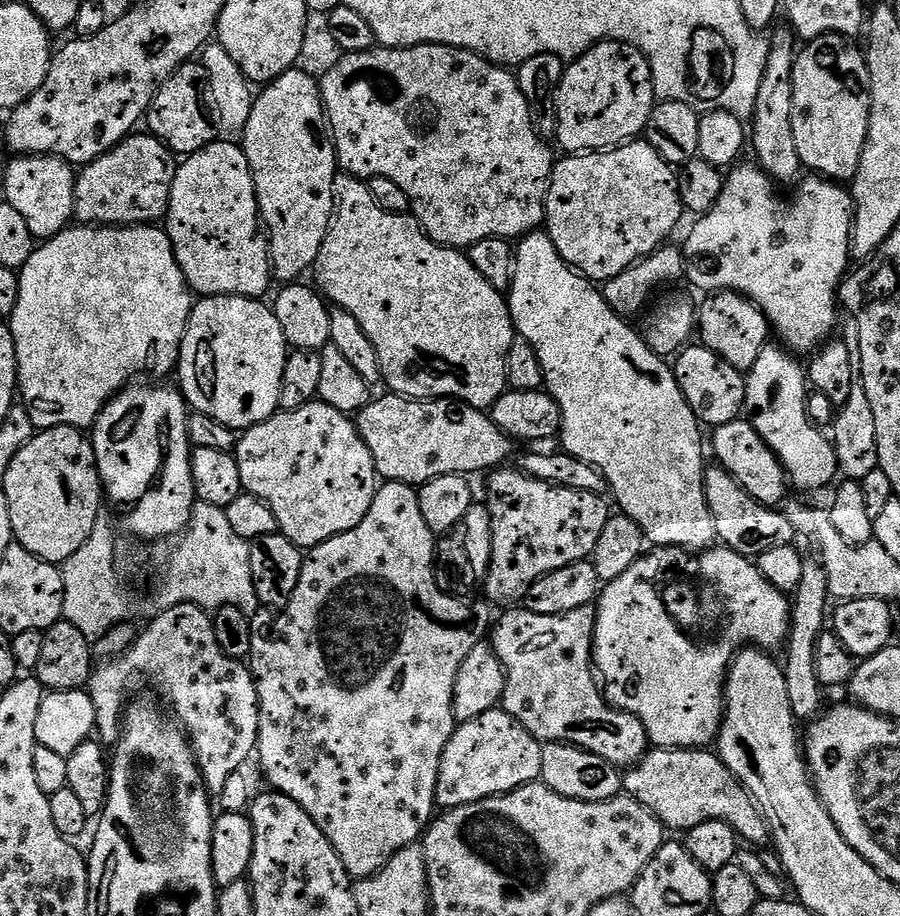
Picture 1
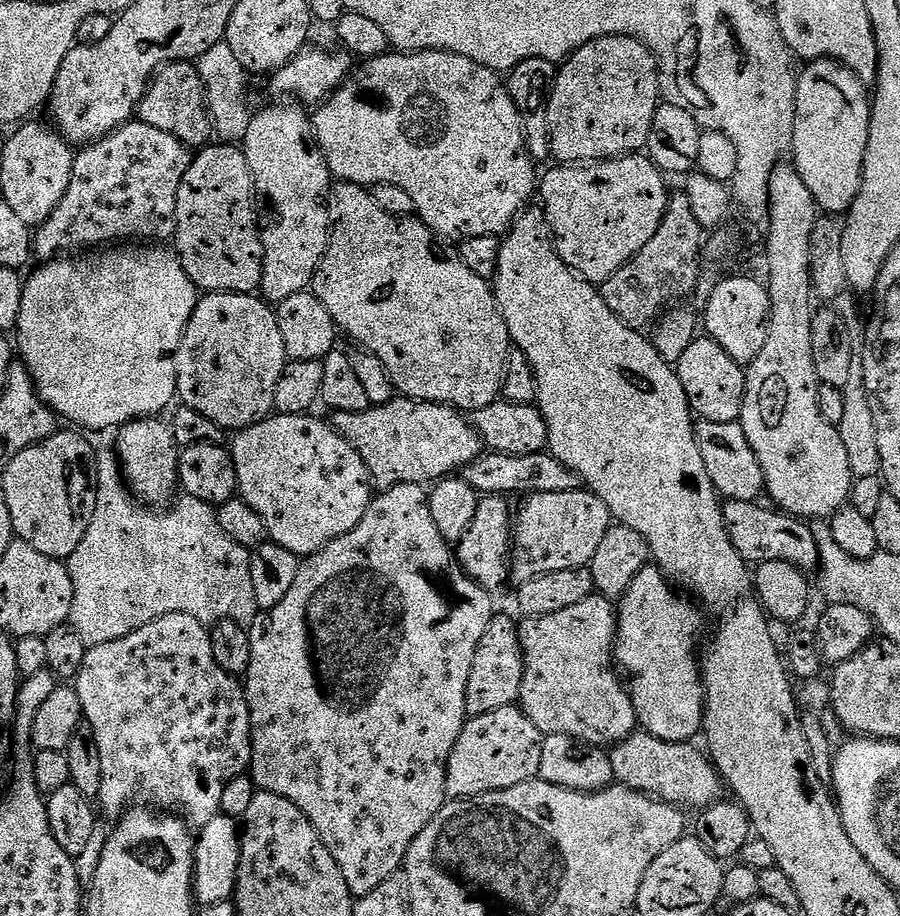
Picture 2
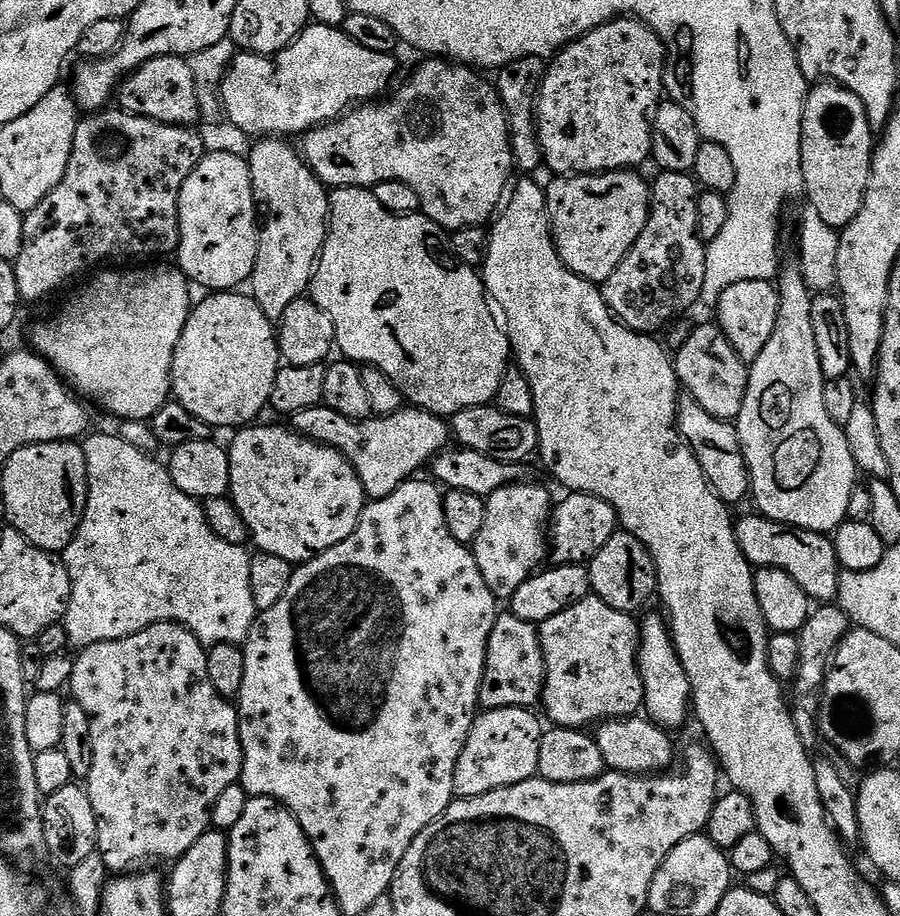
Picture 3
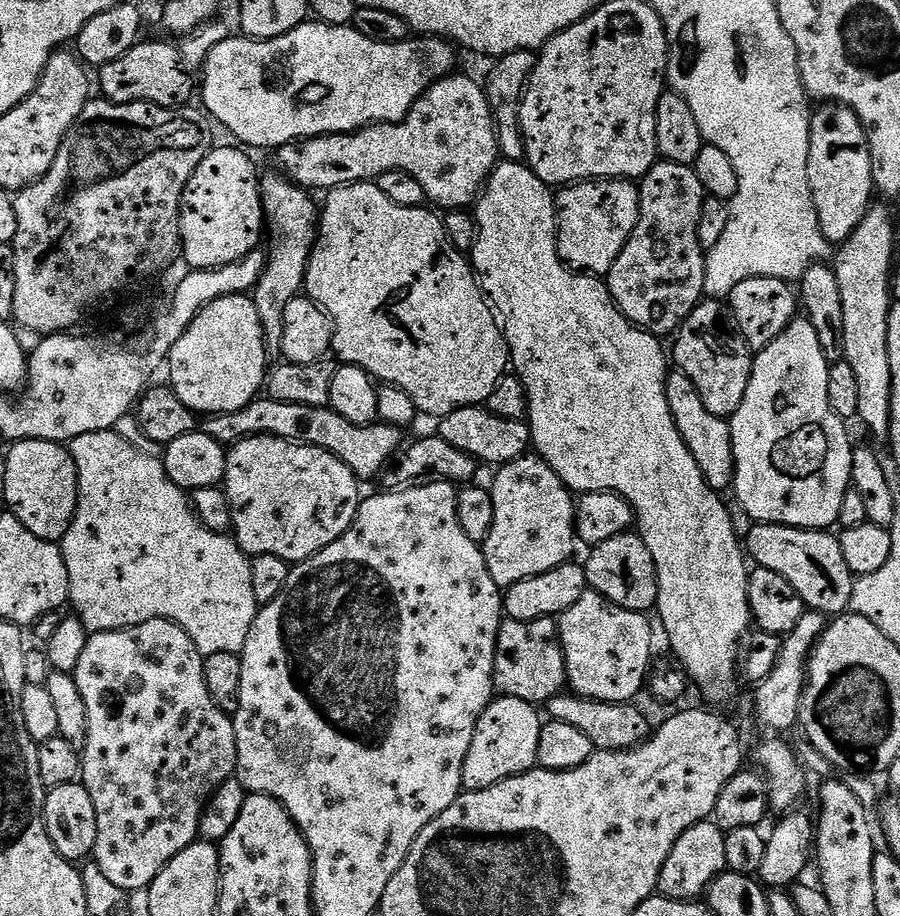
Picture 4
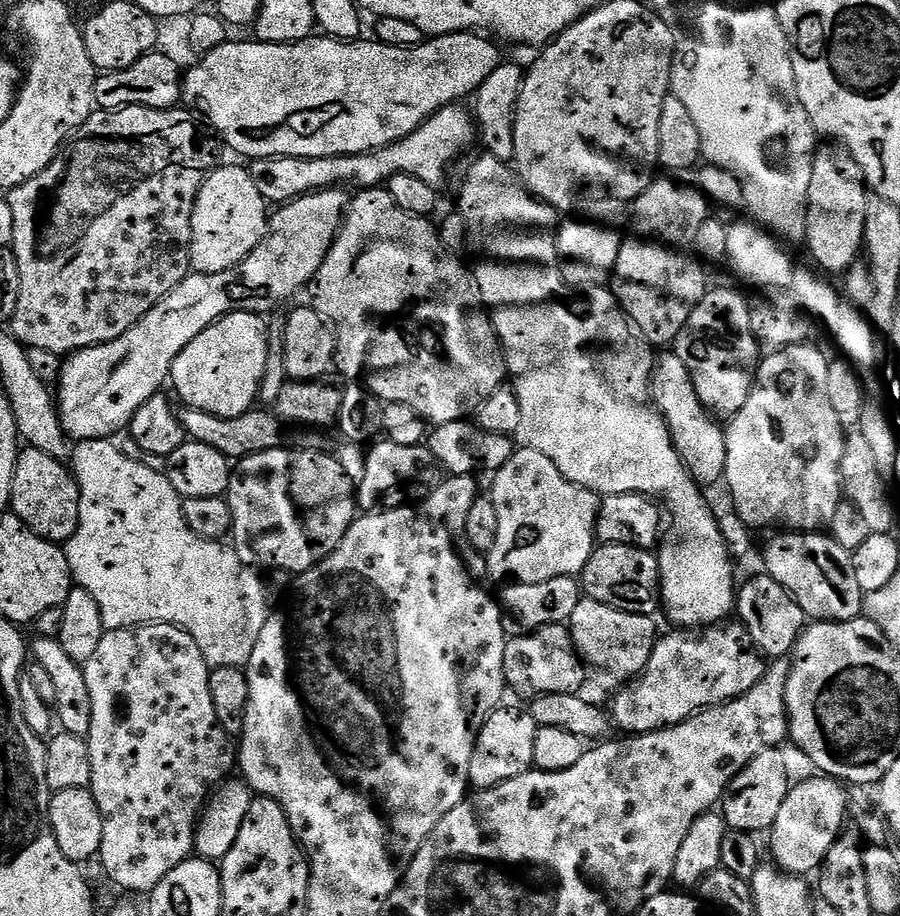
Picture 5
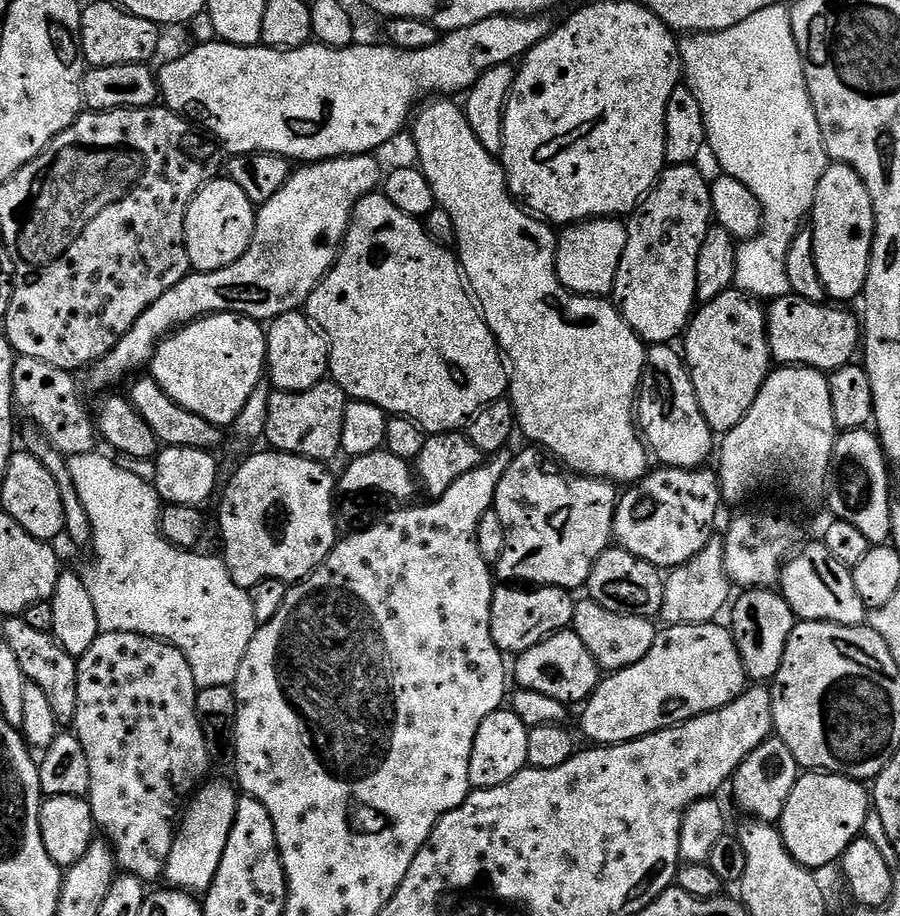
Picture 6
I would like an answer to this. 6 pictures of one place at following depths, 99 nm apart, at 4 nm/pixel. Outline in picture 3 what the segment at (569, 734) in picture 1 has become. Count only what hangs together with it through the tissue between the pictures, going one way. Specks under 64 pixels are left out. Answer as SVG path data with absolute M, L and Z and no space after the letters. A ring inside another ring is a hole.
M589 594L582 598L574 606L562 610L562 614L554 614L554 618L546 618L546 622L538 625L540 629L540 641L542 642L542 652L546 658L546 682L544 683L544 695L542 697L543 715L552 719L551 723L557 728L578 728L587 729L589 726L595 726L601 720L610 720L622 716L635 716L644 708L644 683L640 677L640 624L635 615L614 610L614 606L606 606L596 595Z

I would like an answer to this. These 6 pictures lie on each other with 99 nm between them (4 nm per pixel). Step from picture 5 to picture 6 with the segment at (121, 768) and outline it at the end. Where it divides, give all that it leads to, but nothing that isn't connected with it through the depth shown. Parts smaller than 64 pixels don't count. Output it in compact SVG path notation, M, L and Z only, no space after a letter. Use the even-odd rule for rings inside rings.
M101 632L94 646L90 646L90 650L86 650L86 654L79 657L76 669L78 670L78 710L74 731L82 742L82 748L86 750L90 762L90 790L86 799L92 807L92 816L102 829L103 835L110 841L112 851L116 853L116 863L125 873L137 876L145 882L156 879L159 881L164 875L164 867L170 856L170 846L174 846L182 805L195 793L199 785L205 783L209 775L208 767L212 764L212 756L208 753L210 742L204 737L204 731L196 713L198 689L194 682L194 670L190 670L190 662L186 654L182 654L182 650L178 650L166 640L144 636L141 632Z

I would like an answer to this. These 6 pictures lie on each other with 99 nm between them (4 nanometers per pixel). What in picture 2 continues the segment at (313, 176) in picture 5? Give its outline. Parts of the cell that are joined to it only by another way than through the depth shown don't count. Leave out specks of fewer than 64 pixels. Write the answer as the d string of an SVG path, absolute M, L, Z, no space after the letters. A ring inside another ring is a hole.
M389 50L378 58L363 61L341 82L339 88L315 109L312 125L316 131L316 141L320 144L328 168L337 181L361 186L390 182L390 186L398 186L406 190L406 194L410 194L410 198L414 201L416 216L419 220L437 237L445 241L459 242L466 238L479 238L482 234L503 237L516 217L533 203L538 192L538 172L536 176L538 164L532 159L528 149L528 143L524 137L524 124L520 121L520 111L510 98L507 83L502 79L501 73L490 70L470 58L462 58L462 54L442 50L429 52Z

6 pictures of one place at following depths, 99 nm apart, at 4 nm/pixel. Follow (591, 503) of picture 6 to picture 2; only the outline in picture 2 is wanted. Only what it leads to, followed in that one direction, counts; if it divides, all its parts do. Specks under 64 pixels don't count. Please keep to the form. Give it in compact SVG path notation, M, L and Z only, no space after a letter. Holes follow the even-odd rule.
M481 496L474 522L470 522L470 530L462 534L454 548L456 563L460 565L460 569L489 594L496 594L510 580L514 512L511 507L508 509L508 504L509 501L503 496Z

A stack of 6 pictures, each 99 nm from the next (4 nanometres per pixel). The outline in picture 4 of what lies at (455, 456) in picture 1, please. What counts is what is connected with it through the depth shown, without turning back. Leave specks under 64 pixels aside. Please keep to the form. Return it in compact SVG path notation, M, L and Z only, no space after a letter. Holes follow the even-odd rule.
M257 398L238 412L231 412L226 416L208 416L205 421L205 424L204 421L202 424L202 431L225 446L231 446L255 436L273 436L291 444L326 450L334 454L334 458L350 466L350 470L361 482L372 480L375 476L377 479L402 448L401 429L389 424L377 422L366 426L354 426L346 422L342 414L338 414L327 406L323 408L298 406L271 398Z

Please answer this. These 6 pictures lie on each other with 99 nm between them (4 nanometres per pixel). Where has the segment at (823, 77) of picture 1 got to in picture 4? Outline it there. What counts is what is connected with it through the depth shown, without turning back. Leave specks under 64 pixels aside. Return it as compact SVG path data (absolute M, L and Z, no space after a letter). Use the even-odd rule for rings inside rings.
M831 102L817 108L820 109L812 112L810 130L810 158L808 159L810 190L814 198L814 206L818 210L818 222L822 226L822 234L829 244L839 246L850 238L850 234L854 234L854 230L862 222L862 218L873 203L872 155L868 149L868 136L864 132L858 114L854 114L854 110L850 110L844 104Z

